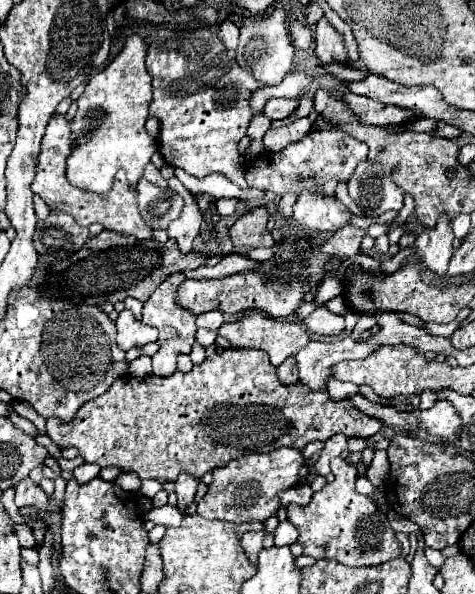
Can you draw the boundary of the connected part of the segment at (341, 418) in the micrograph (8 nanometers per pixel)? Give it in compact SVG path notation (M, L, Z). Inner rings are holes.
M233 348L233 350L223 350L223 352L215 352L211 356L205 358L203 364L199 366L193 366L191 372L183 374L183 372L175 372L173 376L167 376L167 378L161 378L161 376L145 376L145 378L135 378L135 376L121 376L113 388L109 388L109 392L105 396L99 396L99 398L93 398L89 400L87 404L83 404L79 408L79 412L75 414L75 418L69 422L69 424L61 424L59 420L53 420L49 418L47 420L47 436L61 448L67 448L67 446L75 446L79 448L81 456L85 458L85 462L93 462L93 464L99 464L99 466L119 466L123 468L123 472L135 472L139 478L155 478L155 480L177 480L177 474L181 470L189 472L189 474L195 474L197 478L201 478L205 472L211 472L215 470L217 466L225 466L229 460L233 458L239 458L239 456L247 456L247 454L253 454L253 452L269 452L269 450L277 450L281 446L289 446L289 448L297 448L297 450L303 450L309 442L315 442L315 440L329 440L329 436L333 434L345 434L349 438L369 438L373 436L379 428L381 428L381 420L375 420L371 416L365 416L361 410L355 408L355 404L351 400L339 400L335 402L327 390L311 390L307 388L305 384L297 382L297 384L291 384L291 386L285 386L279 378L277 378L277 368L269 362L269 356L261 350L239 350L239 348Z

